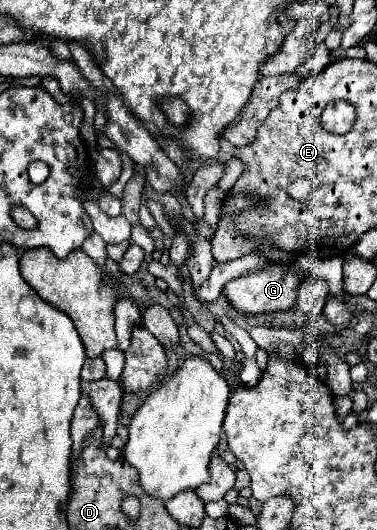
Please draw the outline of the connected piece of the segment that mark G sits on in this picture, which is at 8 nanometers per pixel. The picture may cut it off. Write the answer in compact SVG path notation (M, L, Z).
M270 264L266 270L250 272L242 278L236 278L228 282L222 288L224 298L230 302L230 306L242 314L268 314L268 312L286 312L296 304L296 286L298 286L296 272L290 270L286 264Z

